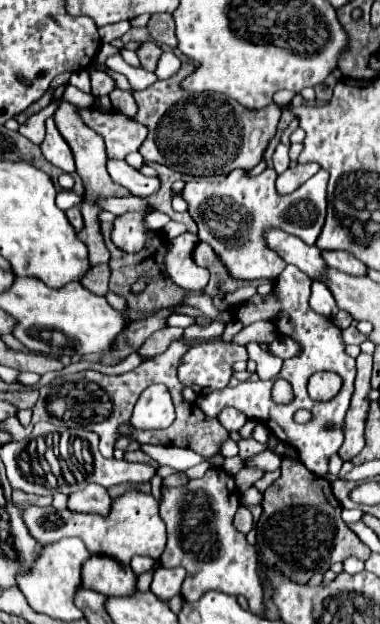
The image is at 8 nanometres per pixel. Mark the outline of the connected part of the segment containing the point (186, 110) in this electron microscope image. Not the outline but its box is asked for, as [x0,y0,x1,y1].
[134,63,280,175]

